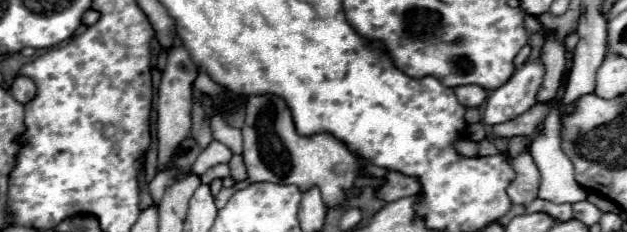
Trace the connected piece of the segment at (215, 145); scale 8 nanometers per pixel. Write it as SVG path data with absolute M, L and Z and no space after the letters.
M211 141L211 145L207 147L207 149L203 149L201 151L201 155L197 157L197 161L195 161L195 165L193 165L193 173L205 173L209 167L213 167L213 165L219 165L219 163L229 163L229 159L231 159L231 149L229 147L225 147L223 143L219 143L219 141Z

